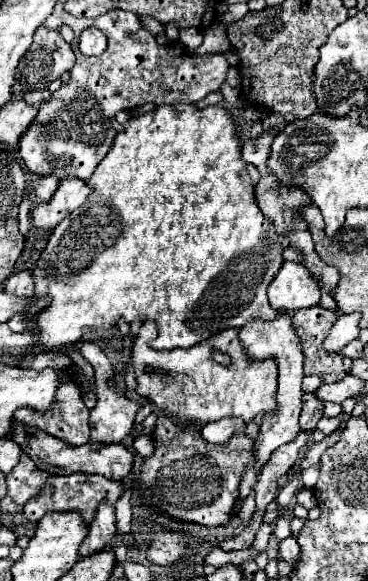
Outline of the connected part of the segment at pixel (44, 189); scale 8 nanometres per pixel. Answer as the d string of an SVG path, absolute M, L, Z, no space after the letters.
M45 175L45 177L39 177L33 185L35 189L35 195L41 199L41 201L51 201L53 193L57 191L59 187L59 179L53 177L53 175Z

